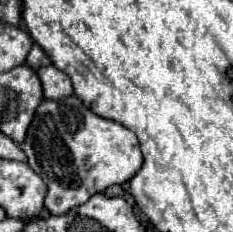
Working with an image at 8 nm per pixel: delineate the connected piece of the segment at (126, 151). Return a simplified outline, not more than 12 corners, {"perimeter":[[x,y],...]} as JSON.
{"perimeter":[[75,95],[37,107],[21,149],[55,215],[143,163],[135,133]]}

